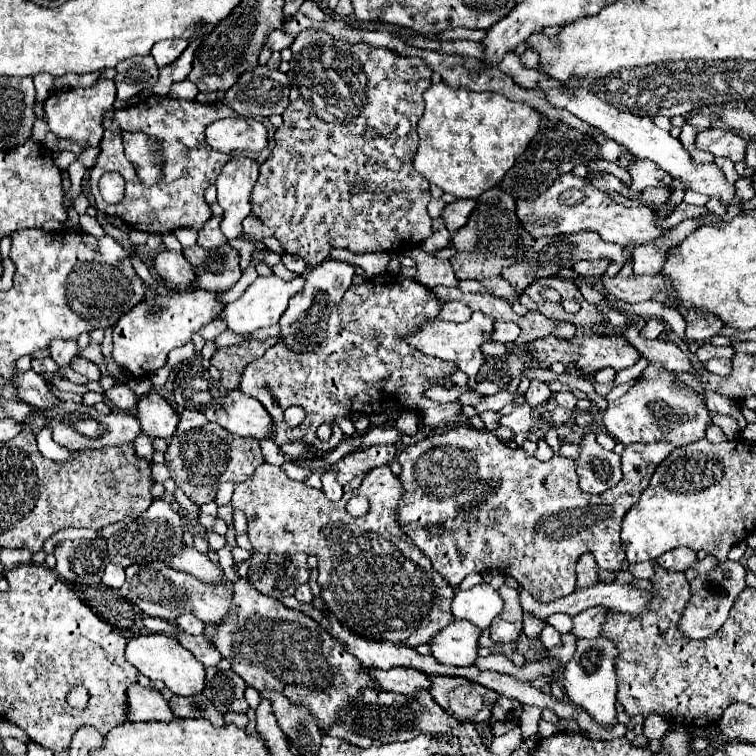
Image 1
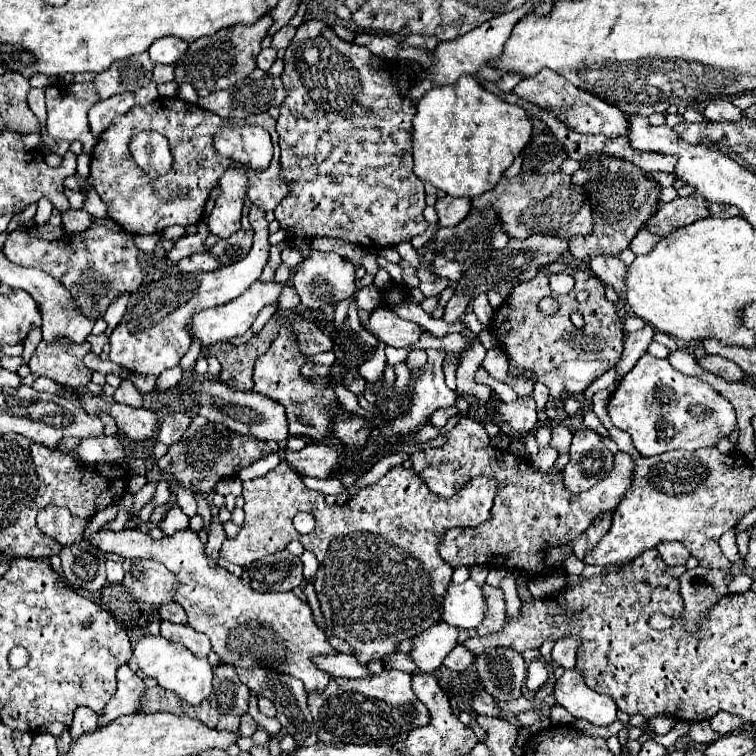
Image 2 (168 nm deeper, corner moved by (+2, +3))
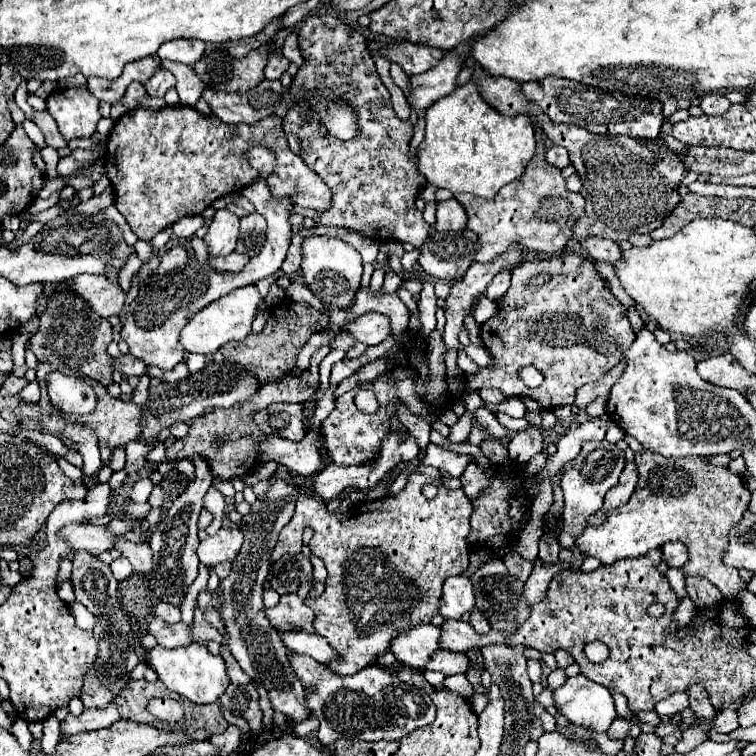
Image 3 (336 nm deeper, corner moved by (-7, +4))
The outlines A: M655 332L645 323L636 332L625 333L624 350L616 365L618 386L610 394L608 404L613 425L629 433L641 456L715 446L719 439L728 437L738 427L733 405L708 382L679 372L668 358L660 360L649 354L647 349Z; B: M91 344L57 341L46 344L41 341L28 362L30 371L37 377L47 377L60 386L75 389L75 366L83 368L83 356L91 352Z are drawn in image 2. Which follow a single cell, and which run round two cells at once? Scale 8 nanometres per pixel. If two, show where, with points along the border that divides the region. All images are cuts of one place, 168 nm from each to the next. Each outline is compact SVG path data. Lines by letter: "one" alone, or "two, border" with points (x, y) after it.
A: two, border (647, 352), (632, 367), (617, 381)
B: one

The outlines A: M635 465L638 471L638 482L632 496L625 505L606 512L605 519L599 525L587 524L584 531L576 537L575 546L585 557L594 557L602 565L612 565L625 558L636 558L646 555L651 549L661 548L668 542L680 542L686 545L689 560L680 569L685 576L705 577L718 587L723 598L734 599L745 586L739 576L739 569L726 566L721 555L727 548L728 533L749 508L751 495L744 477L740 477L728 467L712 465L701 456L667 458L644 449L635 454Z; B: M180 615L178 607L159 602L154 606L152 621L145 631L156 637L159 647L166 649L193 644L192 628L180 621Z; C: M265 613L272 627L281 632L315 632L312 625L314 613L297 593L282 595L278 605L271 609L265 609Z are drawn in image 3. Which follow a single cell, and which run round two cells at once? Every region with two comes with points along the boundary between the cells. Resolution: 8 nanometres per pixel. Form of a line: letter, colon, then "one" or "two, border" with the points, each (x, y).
A: one
B: two, border (153, 616), (161, 617), (168, 623), (179, 621)
C: one

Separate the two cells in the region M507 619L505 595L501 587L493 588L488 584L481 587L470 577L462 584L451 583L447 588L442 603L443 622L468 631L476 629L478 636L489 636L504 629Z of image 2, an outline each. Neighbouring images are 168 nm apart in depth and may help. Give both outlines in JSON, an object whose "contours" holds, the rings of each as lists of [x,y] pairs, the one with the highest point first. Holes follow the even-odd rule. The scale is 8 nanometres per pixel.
{"contours":[[[[471,577],[462,584],[451,583],[442,603],[442,621],[465,630],[476,629],[486,618],[488,604],[482,587]]],[[[488,584],[482,586],[482,590],[488,604],[488,613],[476,630],[478,636],[489,636],[504,629],[507,623],[505,595],[501,587],[493,588]]]]}

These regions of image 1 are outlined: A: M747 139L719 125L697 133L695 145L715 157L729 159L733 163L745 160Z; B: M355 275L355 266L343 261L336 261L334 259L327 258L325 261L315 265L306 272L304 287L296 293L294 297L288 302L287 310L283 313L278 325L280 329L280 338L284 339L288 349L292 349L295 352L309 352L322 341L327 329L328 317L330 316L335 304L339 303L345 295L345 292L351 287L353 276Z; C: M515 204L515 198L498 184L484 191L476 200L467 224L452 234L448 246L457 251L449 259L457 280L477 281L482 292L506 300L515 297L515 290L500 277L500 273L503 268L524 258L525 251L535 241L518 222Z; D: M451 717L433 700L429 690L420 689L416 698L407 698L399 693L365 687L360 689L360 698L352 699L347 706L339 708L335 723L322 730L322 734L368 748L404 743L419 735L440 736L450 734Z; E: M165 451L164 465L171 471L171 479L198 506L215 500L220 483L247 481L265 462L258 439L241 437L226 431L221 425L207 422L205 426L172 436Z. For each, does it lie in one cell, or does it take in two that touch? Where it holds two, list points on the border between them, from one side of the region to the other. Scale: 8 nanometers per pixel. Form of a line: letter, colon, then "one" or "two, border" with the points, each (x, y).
A: one
B: one
C: one
D: one
E: one

